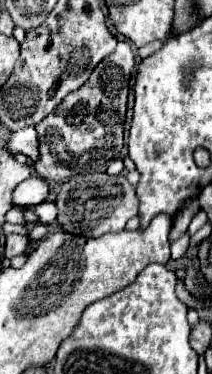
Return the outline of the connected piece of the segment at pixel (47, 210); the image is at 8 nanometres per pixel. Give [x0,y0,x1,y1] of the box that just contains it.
[24,202,57,224]

